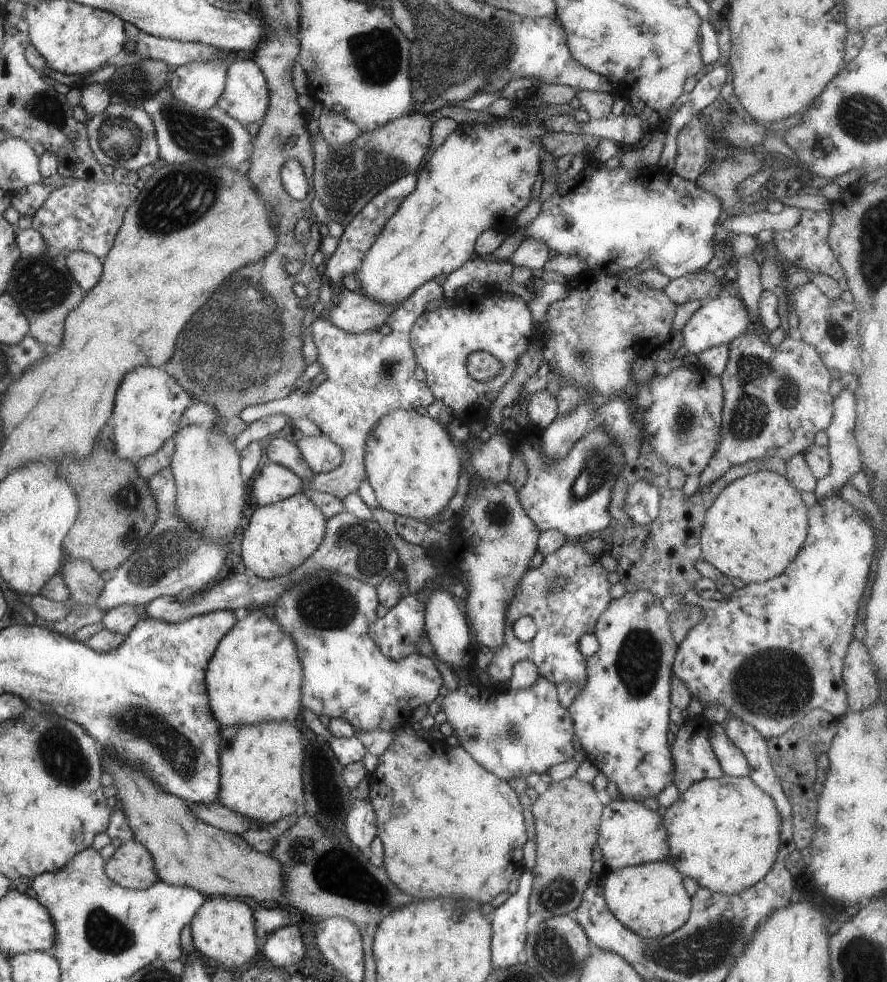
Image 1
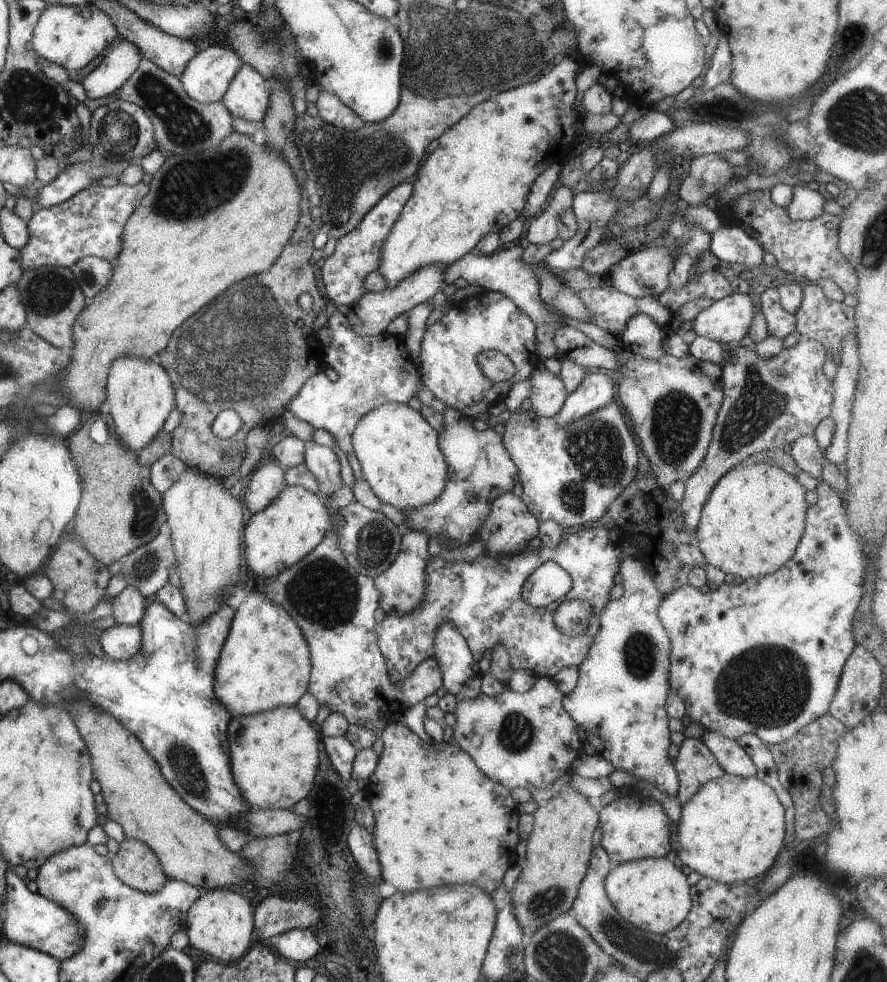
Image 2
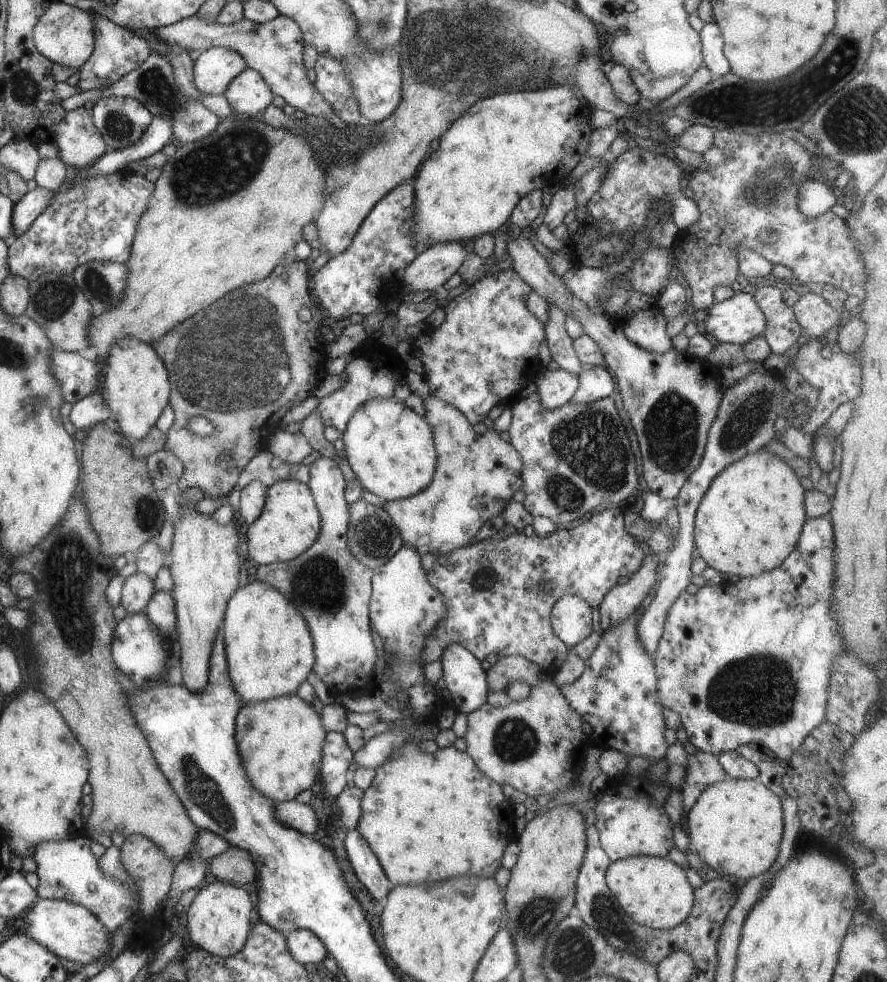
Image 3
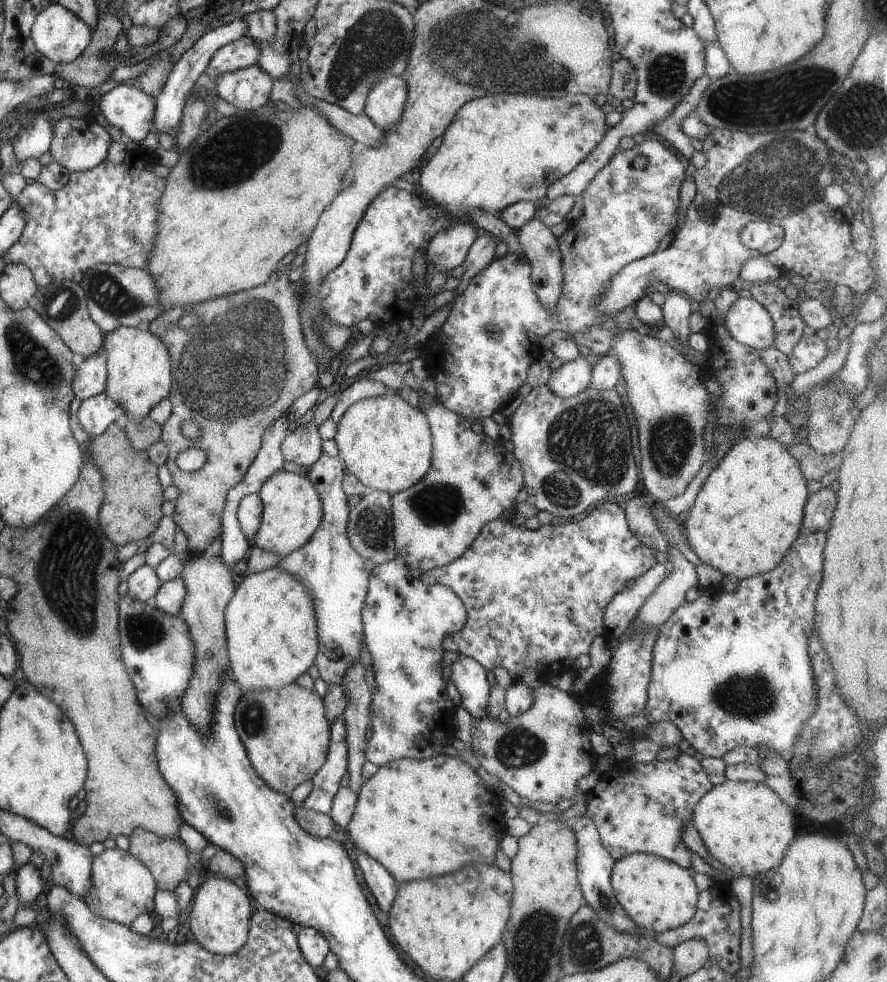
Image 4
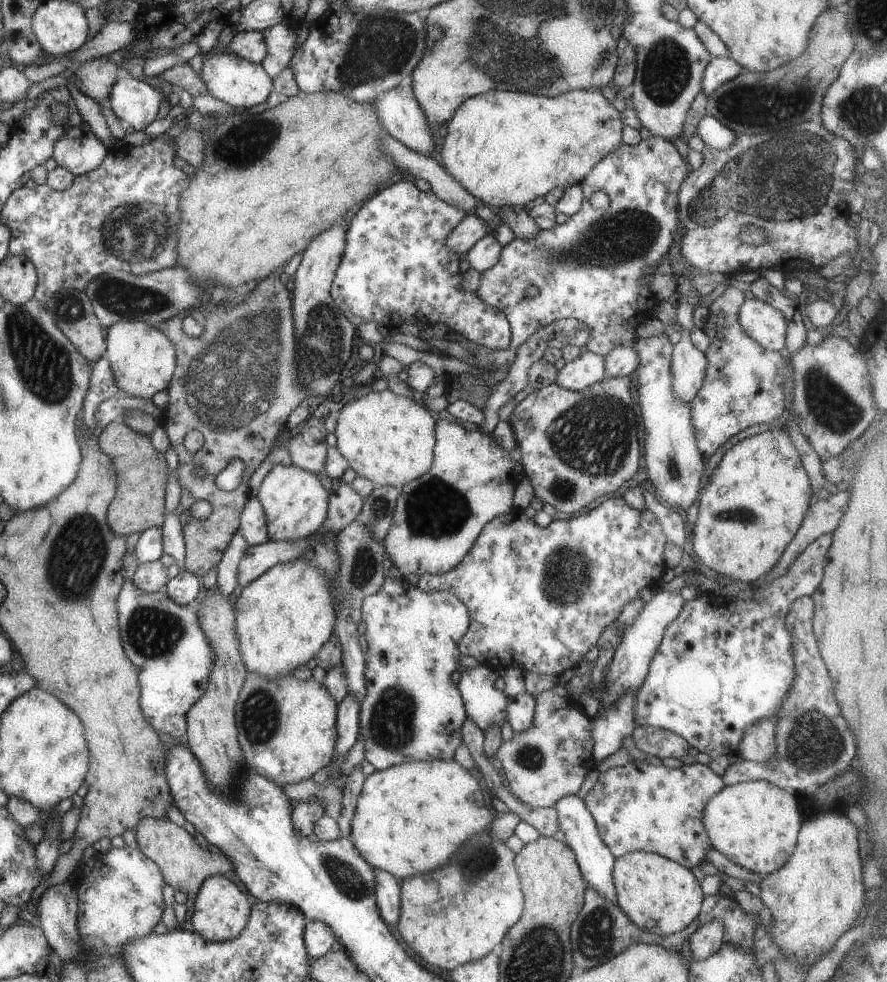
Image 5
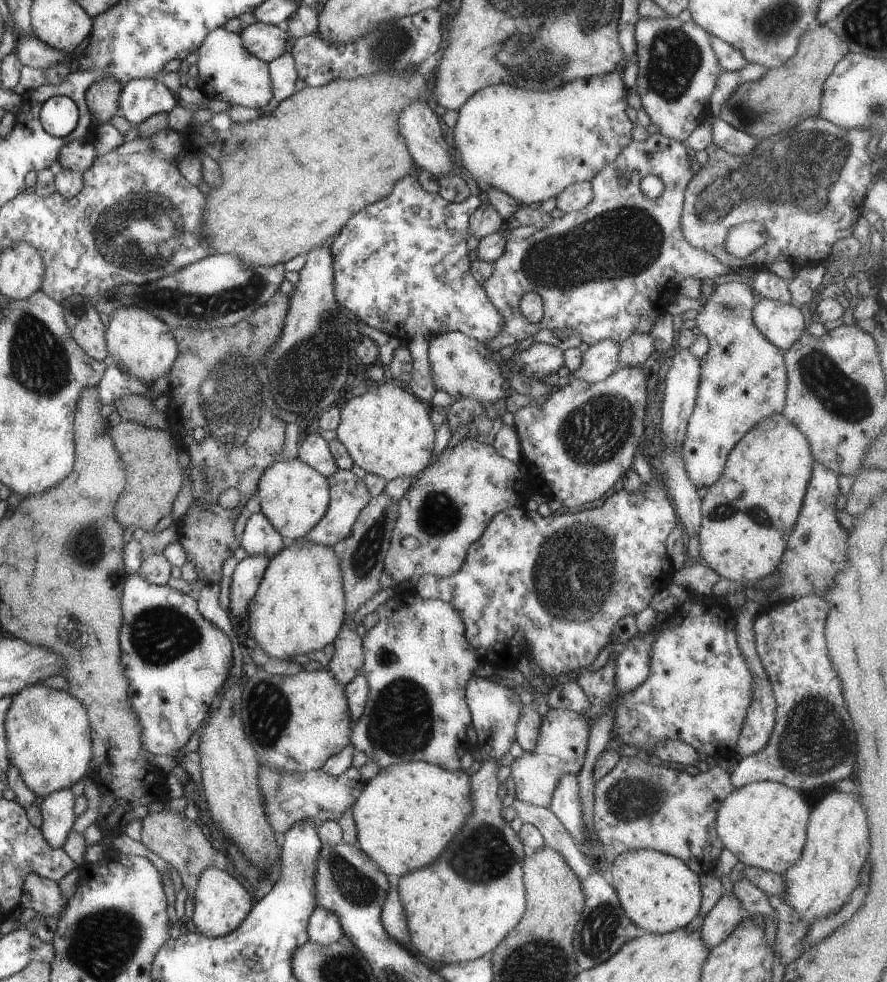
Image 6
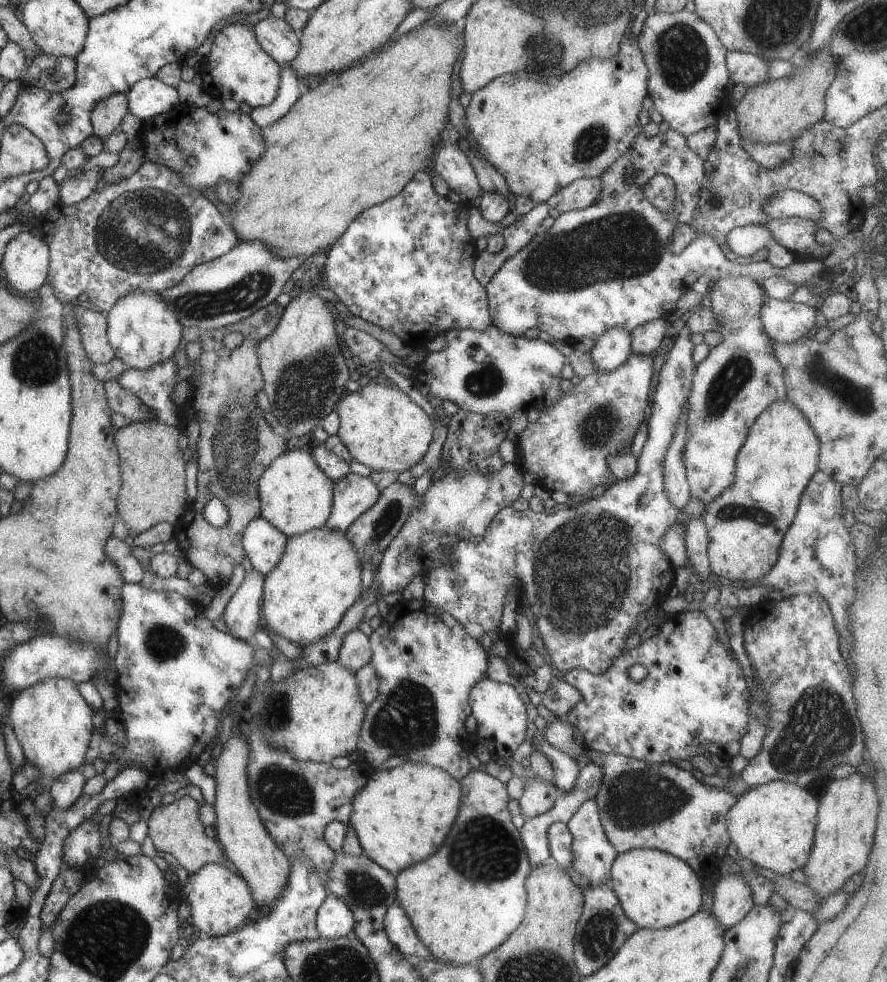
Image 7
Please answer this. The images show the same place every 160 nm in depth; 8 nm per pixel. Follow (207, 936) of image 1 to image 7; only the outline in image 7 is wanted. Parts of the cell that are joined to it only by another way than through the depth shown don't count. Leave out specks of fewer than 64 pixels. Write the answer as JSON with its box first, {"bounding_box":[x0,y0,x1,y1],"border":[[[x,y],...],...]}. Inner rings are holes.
{"bounding_box":[181,864,254,937],"border":[[[204,864],[197,872],[189,873],[181,886],[181,901],[189,904],[189,933],[218,937],[236,930],[247,920],[254,902],[247,884],[237,873],[230,872],[221,864]]]}

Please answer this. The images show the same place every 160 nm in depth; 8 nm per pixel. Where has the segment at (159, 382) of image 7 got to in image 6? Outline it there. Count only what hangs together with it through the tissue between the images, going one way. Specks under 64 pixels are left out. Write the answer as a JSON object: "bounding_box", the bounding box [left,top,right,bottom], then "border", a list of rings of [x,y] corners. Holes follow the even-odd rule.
{"bounding_box":[95,364,151,406],"border":[[[107,364],[105,372],[95,386],[95,394],[99,404],[104,406],[124,395],[145,395],[150,386],[151,384],[145,384],[142,380],[127,376],[119,367]]]}

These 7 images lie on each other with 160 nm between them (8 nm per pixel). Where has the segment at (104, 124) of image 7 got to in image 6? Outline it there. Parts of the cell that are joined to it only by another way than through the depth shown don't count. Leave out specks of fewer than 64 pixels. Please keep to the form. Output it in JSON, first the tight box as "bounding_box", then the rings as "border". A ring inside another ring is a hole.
{"bounding_box":[85,76,122,125],"border":[[[105,76],[91,82],[85,90],[87,109],[98,125],[109,123],[118,112],[117,96],[121,88],[122,84],[113,80],[113,76]]]}

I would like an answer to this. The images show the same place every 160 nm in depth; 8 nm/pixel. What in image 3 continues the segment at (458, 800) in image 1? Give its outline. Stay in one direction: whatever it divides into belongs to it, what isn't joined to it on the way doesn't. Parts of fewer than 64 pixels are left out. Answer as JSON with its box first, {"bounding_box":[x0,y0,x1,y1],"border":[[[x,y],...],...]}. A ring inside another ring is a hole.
{"bounding_box":[356,740,518,886],"border":[[[405,740],[401,746],[397,746],[390,753],[388,759],[375,769],[375,777],[369,787],[363,791],[361,799],[361,816],[356,825],[356,830],[363,836],[366,844],[377,858],[385,878],[395,886],[413,886],[422,883],[440,883],[451,876],[463,876],[463,874],[475,874],[475,876],[494,876],[500,867],[503,848],[509,843],[518,840],[515,832],[514,804],[503,796],[501,788],[493,780],[486,778],[473,763],[473,760],[466,752],[459,752],[453,747],[438,749],[433,754],[420,752],[416,740]]]}

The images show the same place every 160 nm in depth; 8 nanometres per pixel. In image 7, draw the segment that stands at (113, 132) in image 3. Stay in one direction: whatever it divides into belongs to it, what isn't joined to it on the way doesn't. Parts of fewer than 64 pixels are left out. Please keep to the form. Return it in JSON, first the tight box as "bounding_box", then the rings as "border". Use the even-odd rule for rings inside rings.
{"bounding_box":[125,77,178,121],"border":[[[156,77],[137,80],[125,92],[128,111],[142,121],[160,116],[178,104],[176,88],[171,88]]]}

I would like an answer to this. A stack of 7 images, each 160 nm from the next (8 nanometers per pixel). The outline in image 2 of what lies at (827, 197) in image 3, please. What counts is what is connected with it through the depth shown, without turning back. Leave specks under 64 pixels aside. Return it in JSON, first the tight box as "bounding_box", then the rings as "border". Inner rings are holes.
{"bounding_box":[784,185,826,221],"border":[[[793,185],[791,200],[784,209],[784,216],[794,221],[811,220],[823,212],[821,206],[825,201],[826,195],[822,189],[816,192],[809,187]]]}

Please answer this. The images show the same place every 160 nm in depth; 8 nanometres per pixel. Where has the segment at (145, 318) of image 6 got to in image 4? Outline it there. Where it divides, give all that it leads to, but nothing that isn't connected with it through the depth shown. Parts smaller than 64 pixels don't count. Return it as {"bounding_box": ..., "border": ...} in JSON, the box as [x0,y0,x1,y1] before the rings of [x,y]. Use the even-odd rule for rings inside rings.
{"bounding_box":[103,327,170,421],"border":[[[117,327],[103,334],[106,354],[105,394],[124,408],[124,414],[137,421],[170,391],[170,358],[168,350],[149,331],[136,327]]]}

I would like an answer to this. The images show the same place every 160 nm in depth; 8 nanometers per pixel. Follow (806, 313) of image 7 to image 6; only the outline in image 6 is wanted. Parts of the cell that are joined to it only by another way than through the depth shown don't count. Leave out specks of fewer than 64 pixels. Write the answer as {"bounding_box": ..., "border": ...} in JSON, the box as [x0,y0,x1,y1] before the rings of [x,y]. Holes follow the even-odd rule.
{"bounding_box":[751,298,806,351],"border":[[[762,298],[751,308],[757,332],[774,347],[785,351],[805,332],[806,312],[792,303]]]}

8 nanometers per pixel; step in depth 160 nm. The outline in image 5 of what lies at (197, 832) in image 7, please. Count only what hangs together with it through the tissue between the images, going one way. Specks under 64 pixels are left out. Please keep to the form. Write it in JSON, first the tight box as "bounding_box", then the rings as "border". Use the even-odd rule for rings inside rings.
{"bounding_box":[134,818,233,910],"border":[[[142,818],[134,826],[134,830],[136,833],[134,847],[159,867],[165,885],[189,896],[189,910],[191,910],[196,892],[205,878],[211,875],[223,875],[233,869],[231,861],[223,853],[207,851],[202,842],[194,839],[184,828],[177,826],[167,818]]]}

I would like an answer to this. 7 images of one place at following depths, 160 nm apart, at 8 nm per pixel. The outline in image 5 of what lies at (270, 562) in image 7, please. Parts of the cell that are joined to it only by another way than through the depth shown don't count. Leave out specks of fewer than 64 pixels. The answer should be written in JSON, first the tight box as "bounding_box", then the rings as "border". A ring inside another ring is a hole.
{"bounding_box":[238,498,268,547],"border":[[[248,498],[239,515],[238,530],[249,547],[268,540],[266,526],[266,518],[260,502],[256,498]]]}

